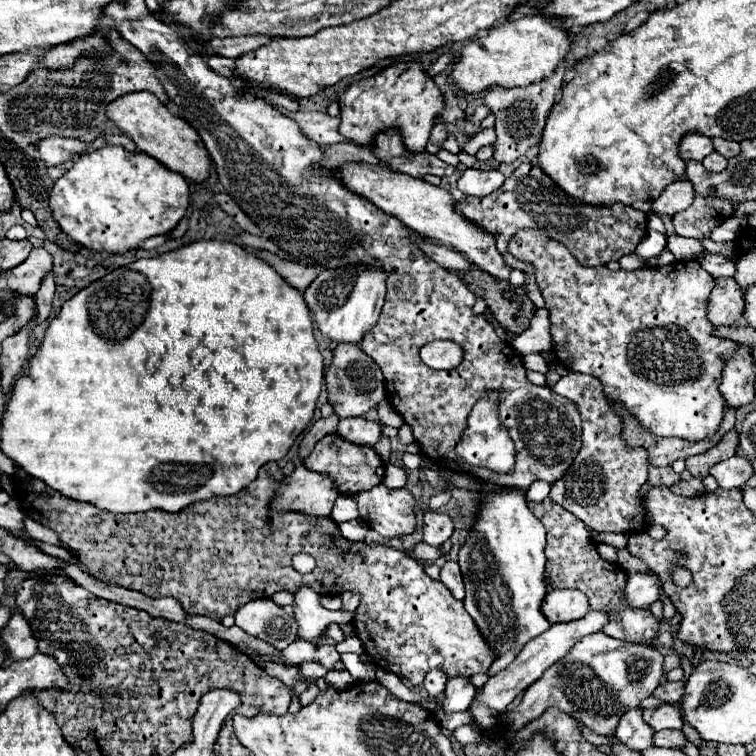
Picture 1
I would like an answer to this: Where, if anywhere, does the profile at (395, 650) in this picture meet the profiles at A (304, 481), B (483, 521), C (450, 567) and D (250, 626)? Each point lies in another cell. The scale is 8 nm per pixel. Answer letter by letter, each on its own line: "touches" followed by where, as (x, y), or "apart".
A: touches (291, 511)
B: touches (479, 629)
C: touches (449, 591)
D: touches (249, 601)

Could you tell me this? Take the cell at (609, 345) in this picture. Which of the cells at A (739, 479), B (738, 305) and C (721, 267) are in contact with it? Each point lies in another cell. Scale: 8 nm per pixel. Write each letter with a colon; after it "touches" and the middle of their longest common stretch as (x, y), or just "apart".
A: apart
B: touches (707, 304)
C: touches (704, 269)

